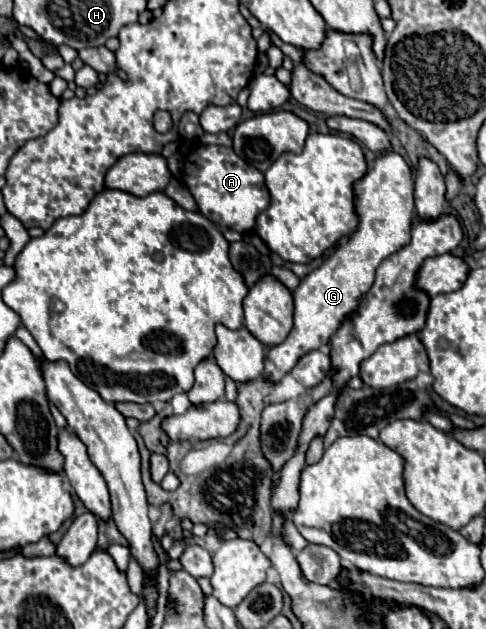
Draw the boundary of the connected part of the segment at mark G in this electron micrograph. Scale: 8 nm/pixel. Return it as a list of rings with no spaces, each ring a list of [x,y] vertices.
[[[388,150],[376,156],[374,166],[354,182],[354,212],[358,216],[354,232],[294,290],[294,328],[282,344],[268,350],[268,358],[276,364],[276,370],[270,374],[274,382],[280,382],[306,352],[324,350],[328,346],[342,322],[358,310],[364,294],[372,288],[380,262],[410,242],[414,174],[400,154]]]

